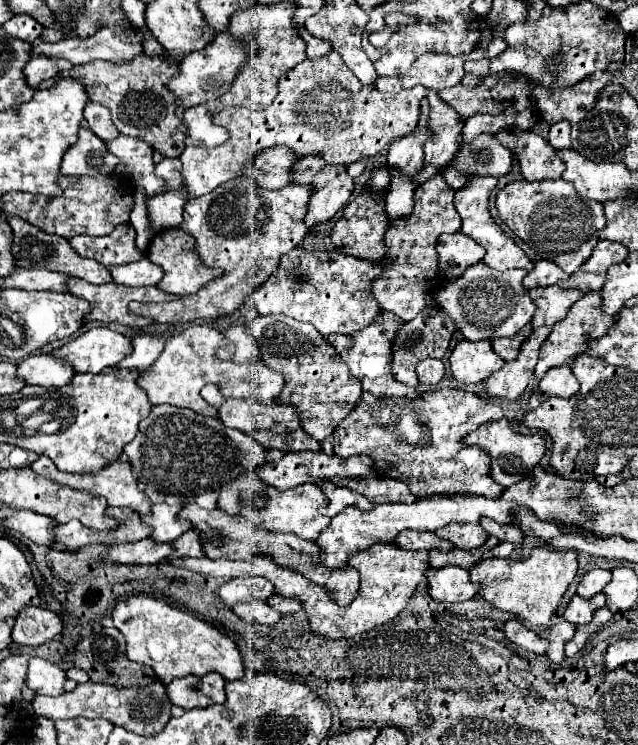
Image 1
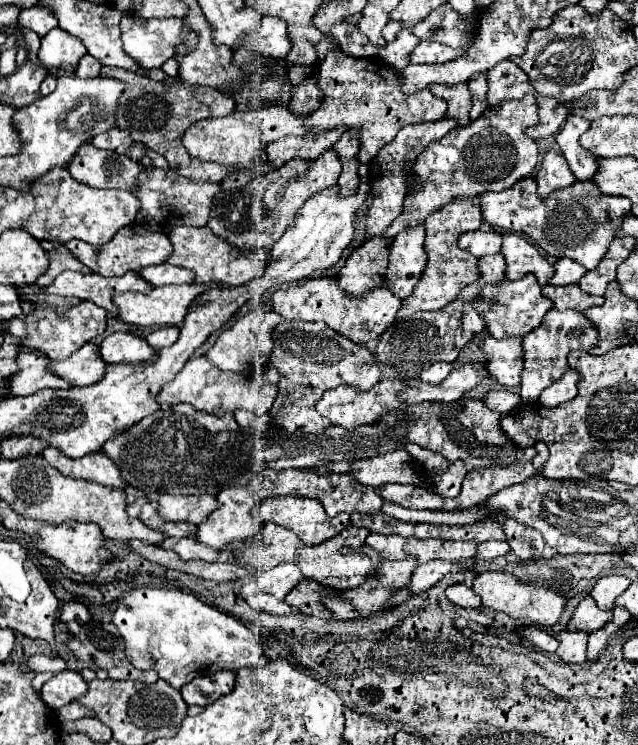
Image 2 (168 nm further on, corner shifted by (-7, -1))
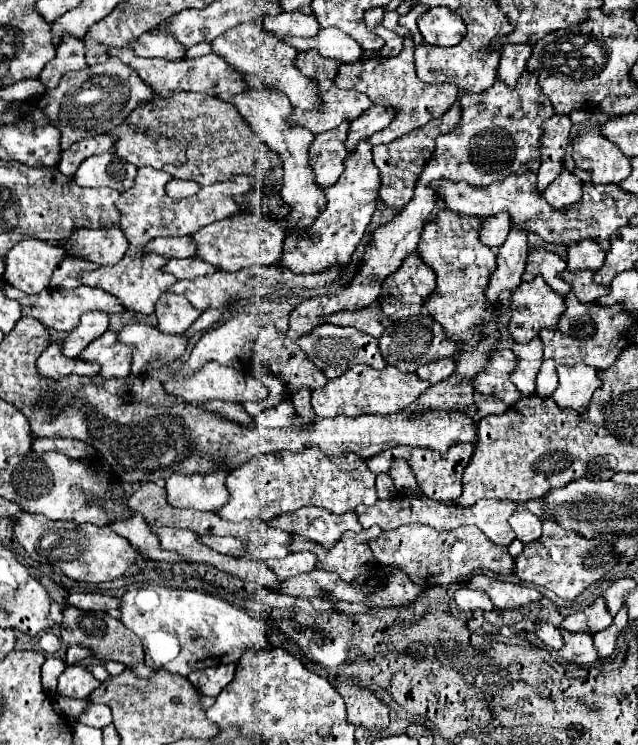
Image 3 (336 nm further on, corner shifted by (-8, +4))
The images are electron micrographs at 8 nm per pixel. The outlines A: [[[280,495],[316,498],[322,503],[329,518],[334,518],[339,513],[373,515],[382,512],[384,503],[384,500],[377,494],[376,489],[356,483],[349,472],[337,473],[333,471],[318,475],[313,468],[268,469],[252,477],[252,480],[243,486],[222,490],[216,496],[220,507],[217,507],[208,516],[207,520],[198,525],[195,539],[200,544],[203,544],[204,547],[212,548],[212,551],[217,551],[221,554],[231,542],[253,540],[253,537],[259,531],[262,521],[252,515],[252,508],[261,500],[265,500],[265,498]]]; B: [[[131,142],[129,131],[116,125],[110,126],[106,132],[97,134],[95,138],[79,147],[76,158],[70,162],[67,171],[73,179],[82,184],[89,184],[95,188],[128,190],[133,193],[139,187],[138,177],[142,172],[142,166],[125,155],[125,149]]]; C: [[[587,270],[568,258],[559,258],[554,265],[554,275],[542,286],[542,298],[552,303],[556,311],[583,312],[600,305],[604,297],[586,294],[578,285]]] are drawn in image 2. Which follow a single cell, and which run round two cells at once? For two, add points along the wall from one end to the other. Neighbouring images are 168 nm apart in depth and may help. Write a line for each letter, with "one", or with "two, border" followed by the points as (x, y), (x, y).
A: one
B: two, border (90, 140), (97, 147), (114, 149), (117, 152), (124, 153)
C: two, border (577, 284), (562, 285), (547, 285)

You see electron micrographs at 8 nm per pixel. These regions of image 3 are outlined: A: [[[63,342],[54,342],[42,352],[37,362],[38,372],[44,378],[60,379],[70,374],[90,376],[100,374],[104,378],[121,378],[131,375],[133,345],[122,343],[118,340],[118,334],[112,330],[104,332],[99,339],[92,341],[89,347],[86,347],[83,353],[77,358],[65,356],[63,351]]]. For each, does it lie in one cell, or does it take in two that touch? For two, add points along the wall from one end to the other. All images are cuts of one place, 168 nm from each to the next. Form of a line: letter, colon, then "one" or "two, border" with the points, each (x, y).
A: two, border (77, 358), (97, 362), (100, 367), (99, 373)

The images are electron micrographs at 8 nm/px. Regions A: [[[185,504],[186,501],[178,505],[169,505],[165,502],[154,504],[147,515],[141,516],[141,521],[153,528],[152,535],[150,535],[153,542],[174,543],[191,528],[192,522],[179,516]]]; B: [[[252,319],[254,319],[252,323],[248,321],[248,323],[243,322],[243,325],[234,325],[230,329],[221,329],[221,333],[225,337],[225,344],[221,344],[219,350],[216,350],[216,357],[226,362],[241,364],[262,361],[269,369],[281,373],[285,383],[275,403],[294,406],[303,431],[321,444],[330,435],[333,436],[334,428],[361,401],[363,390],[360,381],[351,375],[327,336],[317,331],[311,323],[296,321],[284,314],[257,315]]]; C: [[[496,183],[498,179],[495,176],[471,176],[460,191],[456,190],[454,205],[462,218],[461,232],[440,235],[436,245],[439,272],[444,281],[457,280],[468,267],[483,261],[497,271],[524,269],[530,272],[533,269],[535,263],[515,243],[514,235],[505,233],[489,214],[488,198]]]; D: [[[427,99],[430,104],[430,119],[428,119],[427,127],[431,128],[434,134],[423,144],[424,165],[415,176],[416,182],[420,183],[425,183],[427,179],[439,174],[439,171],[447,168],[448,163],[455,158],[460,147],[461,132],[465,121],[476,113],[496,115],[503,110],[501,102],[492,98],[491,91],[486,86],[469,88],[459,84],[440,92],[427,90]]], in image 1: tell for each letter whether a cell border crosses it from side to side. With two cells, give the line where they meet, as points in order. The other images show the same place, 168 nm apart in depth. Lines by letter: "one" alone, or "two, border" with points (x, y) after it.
A: one
B: two, border (247, 323), (246, 332), (255, 343), (261, 360)
C: two, border (460, 232), (471, 236), (483, 248), (484, 260)
D: two, border (438, 92), (439, 98), (448, 104), (464, 122)

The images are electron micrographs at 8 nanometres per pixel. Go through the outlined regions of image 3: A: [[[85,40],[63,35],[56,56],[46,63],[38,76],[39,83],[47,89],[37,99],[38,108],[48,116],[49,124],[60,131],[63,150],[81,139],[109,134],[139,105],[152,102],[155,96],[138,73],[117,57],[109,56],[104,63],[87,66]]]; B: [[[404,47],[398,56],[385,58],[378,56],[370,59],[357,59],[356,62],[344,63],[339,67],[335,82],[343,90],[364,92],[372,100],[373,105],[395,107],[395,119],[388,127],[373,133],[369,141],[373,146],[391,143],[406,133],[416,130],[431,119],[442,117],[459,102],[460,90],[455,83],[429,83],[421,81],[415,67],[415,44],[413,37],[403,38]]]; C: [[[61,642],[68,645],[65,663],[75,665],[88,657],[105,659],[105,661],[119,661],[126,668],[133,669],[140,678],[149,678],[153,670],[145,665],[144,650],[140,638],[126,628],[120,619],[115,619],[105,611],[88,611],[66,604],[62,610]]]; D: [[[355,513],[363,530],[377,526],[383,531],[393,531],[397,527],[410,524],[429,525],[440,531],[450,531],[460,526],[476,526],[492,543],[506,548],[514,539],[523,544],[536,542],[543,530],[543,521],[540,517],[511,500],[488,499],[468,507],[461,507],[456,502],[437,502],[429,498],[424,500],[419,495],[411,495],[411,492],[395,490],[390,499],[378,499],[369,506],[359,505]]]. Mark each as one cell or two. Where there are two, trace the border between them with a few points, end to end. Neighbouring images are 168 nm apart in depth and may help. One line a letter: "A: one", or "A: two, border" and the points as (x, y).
A: two, border (87, 66), (68, 70), (53, 88), (47, 90)
B: one
C: two, border (68, 646), (75, 643), (84, 644), (93, 655)
D: two, border (520, 508), (508, 520), (515, 538)

